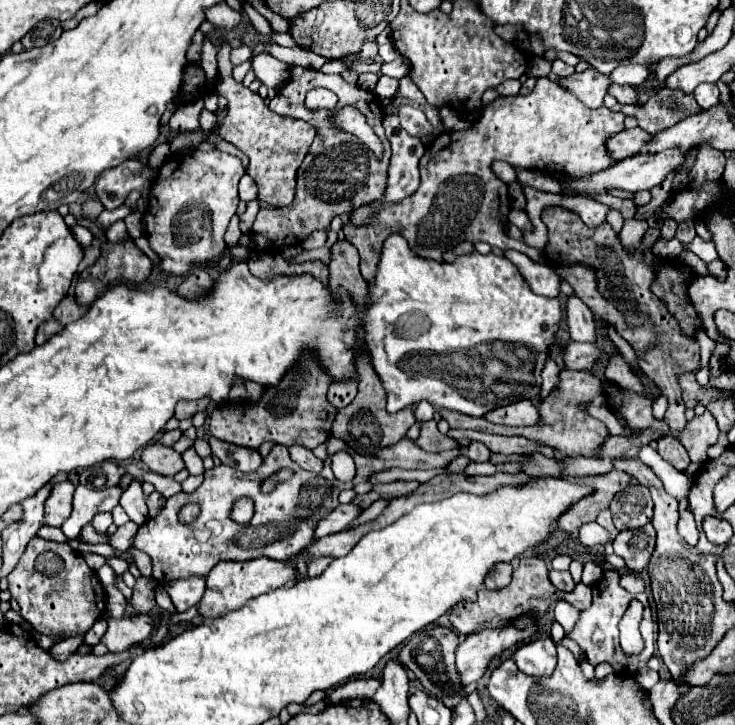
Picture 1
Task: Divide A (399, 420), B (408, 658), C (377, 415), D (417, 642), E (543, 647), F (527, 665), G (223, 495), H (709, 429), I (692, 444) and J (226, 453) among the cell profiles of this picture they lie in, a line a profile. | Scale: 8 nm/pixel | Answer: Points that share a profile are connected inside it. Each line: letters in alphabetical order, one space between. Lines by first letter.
A C
B D
E F
G
H I
J

